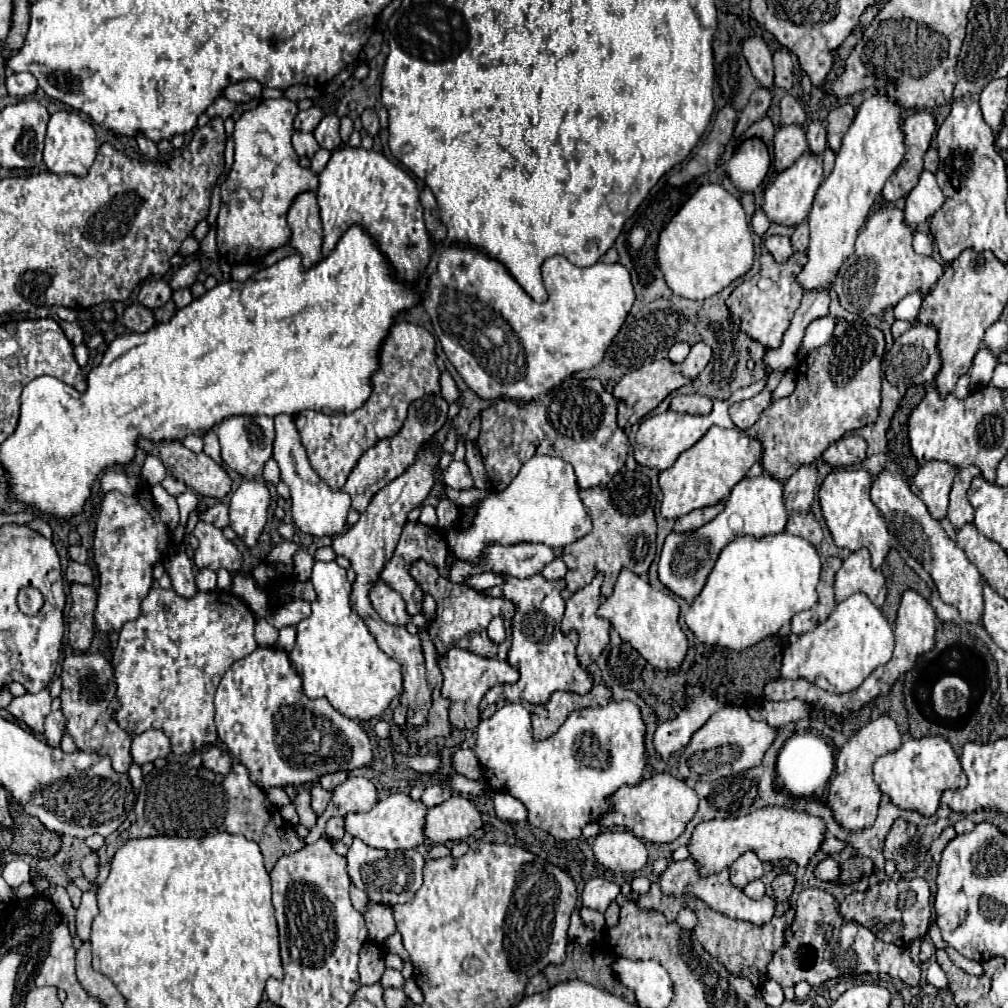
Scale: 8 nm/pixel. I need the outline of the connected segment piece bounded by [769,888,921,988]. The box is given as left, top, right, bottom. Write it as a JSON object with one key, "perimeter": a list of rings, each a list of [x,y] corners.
{"perimeter":[[[807,888],[799,894],[799,906],[795,904],[795,908],[799,908],[799,918],[795,912],[795,922],[785,930],[785,944],[773,954],[771,962],[769,962],[769,978],[775,980],[781,988],[787,986],[795,986],[797,982],[809,982],[811,986],[819,986],[825,980],[833,980],[833,978],[841,978],[841,976],[853,976],[853,974],[889,974],[891,978],[899,978],[903,980],[907,986],[917,986],[919,982],[919,974],[921,968],[909,958],[909,952],[895,946],[895,944],[887,944],[879,938],[873,936],[873,932],[865,926],[857,926],[857,936],[853,938],[853,944],[849,948],[837,948],[837,928],[841,928],[845,924],[845,920],[839,916],[837,912],[837,902],[831,894],[817,890],[817,888]]]}

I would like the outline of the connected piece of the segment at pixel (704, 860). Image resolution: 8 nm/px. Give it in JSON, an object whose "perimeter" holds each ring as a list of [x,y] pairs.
{"perimeter":[[[767,806],[761,810],[753,810],[743,818],[699,822],[691,834],[687,848],[689,848],[689,858],[693,858],[699,868],[699,876],[707,878],[711,874],[721,872],[723,868],[729,868],[747,850],[753,850],[763,862],[789,858],[799,866],[807,866],[809,860],[821,848],[823,838],[825,838],[825,824],[821,818],[811,816],[807,812]]]}

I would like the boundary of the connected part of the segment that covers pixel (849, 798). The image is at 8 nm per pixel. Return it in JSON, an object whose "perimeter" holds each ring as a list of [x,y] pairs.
{"perimeter":[[[879,716],[877,720],[865,724],[839,750],[837,760],[835,760],[837,776],[833,776],[831,786],[829,786],[829,796],[827,796],[827,806],[831,808],[833,818],[839,822],[839,826],[851,832],[873,826],[875,816],[877,816],[877,806],[881,800],[881,790],[873,782],[871,766],[879,756],[895,752],[899,746],[901,746],[901,734],[895,720],[889,716]]]}

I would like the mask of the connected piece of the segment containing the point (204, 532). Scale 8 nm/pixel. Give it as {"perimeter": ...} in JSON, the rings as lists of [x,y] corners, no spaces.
{"perimeter":[[[199,520],[193,536],[199,540],[199,548],[193,556],[197,568],[209,568],[213,572],[217,572],[219,568],[227,568],[229,572],[239,570],[241,554],[233,546],[233,542],[221,534],[219,528]]]}

